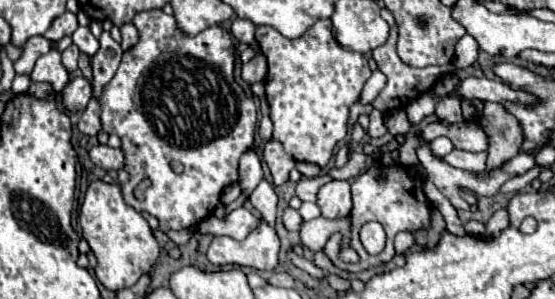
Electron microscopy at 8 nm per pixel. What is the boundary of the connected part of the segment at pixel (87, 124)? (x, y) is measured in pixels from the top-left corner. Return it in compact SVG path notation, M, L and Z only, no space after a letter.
M91 99L91 101L89 101L89 105L87 105L87 109L85 109L81 121L77 123L77 127L79 127L79 131L83 133L83 135L89 135L89 137L93 137L93 135L97 135L97 133L101 131L99 101L97 101L97 99Z

